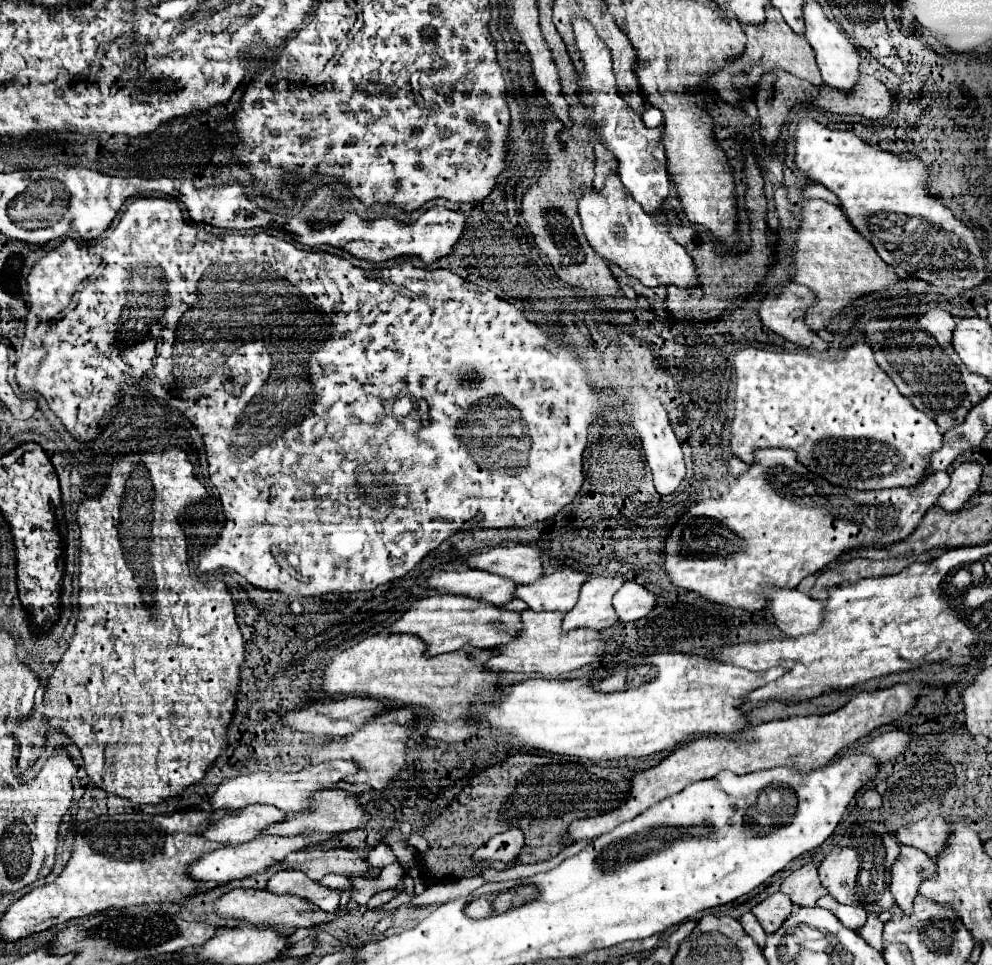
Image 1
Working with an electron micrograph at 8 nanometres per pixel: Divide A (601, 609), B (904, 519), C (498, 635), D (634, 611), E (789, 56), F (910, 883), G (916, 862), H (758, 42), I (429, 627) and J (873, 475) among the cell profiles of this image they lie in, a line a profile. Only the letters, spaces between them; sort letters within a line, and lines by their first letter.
A
B
C I
D
E H
F G
J

